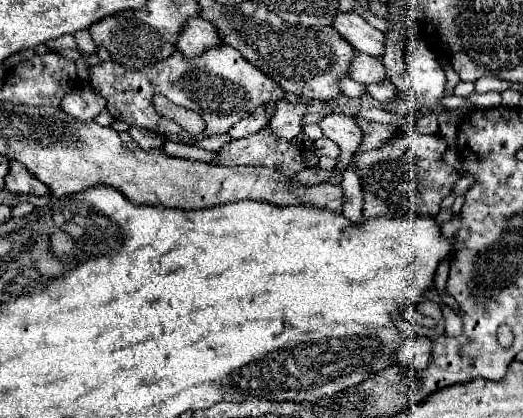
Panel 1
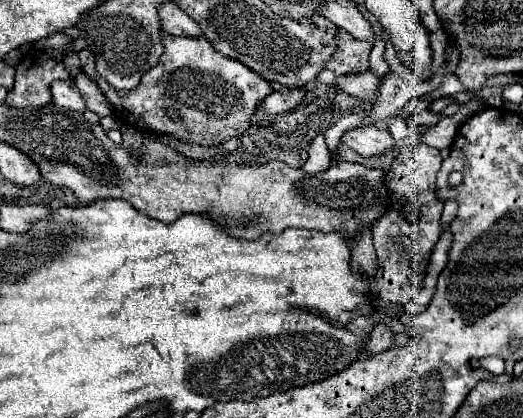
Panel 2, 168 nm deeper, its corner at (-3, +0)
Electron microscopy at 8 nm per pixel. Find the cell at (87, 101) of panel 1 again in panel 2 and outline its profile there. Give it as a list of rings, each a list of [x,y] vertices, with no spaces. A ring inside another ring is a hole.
[[[54,82],[52,86],[52,100],[54,104],[58,104],[64,110],[78,110],[78,112],[86,112],[86,102],[82,98],[82,94],[78,92],[74,82]]]

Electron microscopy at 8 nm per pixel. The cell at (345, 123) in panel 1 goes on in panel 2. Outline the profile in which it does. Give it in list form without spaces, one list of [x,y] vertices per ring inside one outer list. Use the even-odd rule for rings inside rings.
[[[364,126],[364,128],[348,130],[342,136],[342,142],[348,144],[352,150],[356,150],[360,156],[370,158],[374,154],[392,148],[392,134],[378,130],[376,126]]]

